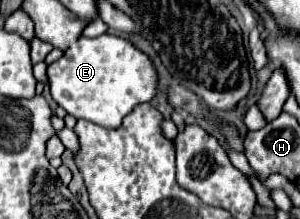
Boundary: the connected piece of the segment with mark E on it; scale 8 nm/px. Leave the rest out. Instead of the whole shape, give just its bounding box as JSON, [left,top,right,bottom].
[48,36,156,128]

